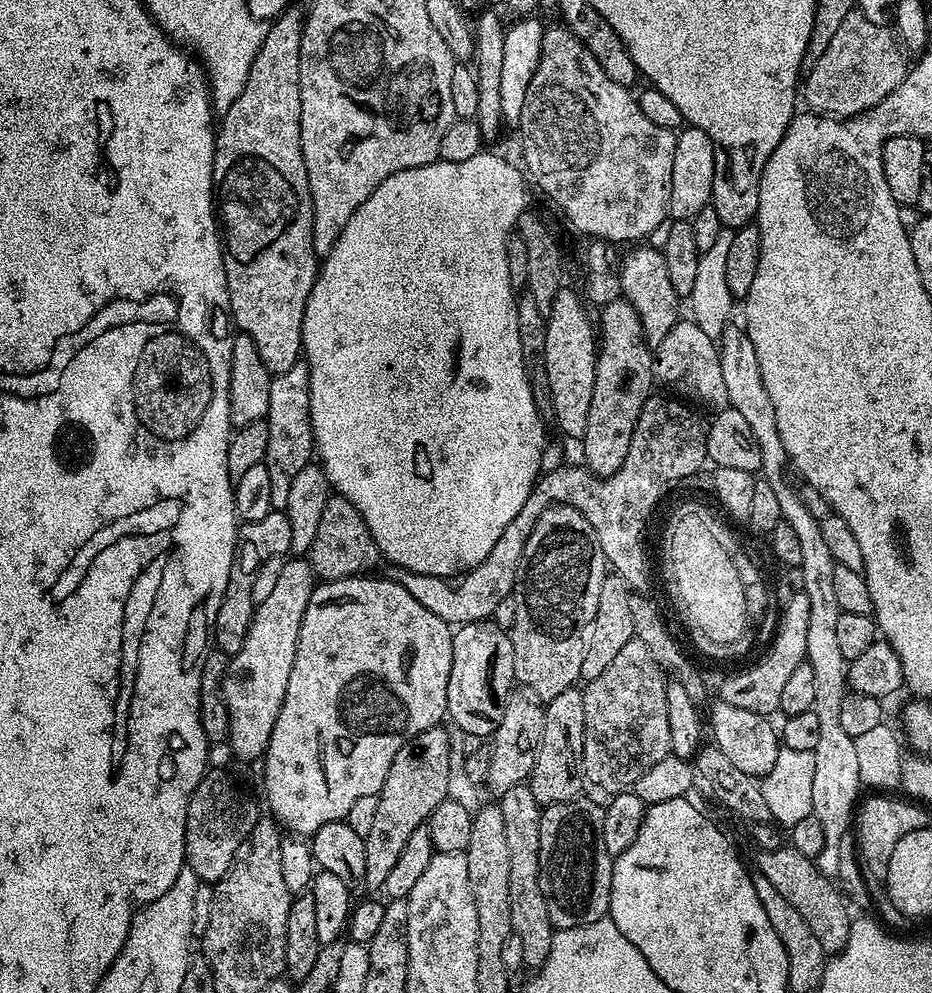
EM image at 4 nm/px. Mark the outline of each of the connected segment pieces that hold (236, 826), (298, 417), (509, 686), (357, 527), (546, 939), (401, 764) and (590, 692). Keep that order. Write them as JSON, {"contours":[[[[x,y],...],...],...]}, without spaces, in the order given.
{"contours":[[[[215,770],[205,772],[192,791],[190,806],[186,810],[186,866],[194,870],[201,882],[221,880],[230,870],[238,846],[252,833],[261,818],[262,808],[260,812],[255,798],[247,796],[230,773]]],[[[301,362],[290,366],[290,370],[273,375],[266,419],[270,438],[266,445],[264,465],[270,474],[270,502],[273,509],[283,510],[290,498],[290,485],[293,484],[298,470],[314,460],[316,443],[310,422],[310,370],[307,364]]],[[[479,620],[473,624],[461,624],[452,633],[452,665],[450,666],[450,682],[446,686],[446,702],[448,703],[447,719],[466,735],[491,737],[502,722],[502,714],[506,714],[506,702],[513,695],[516,675],[514,674],[514,650],[512,638],[507,631],[488,620]]],[[[335,494],[329,495],[326,507],[322,509],[322,519],[318,522],[312,549],[307,552],[306,558],[312,563],[317,577],[324,582],[371,573],[371,568],[382,560],[362,514],[354,510],[349,500]]],[[[527,783],[510,786],[510,790],[506,790],[506,794],[498,797],[498,803],[506,825],[506,842],[510,849],[510,922],[512,923],[512,935],[515,943],[520,943],[521,962],[529,968],[528,970],[535,970],[544,965],[546,958],[550,954],[550,942],[554,931],[550,922],[550,910],[546,910],[546,898],[542,898],[542,886],[540,885],[538,850],[540,849],[540,814],[542,805],[536,801],[531,787]]],[[[447,727],[422,730],[422,734],[410,738],[402,750],[394,754],[394,762],[390,762],[390,774],[386,774],[386,782],[382,782],[382,790],[376,797],[378,810],[374,813],[370,834],[364,836],[366,858],[363,887],[383,889],[386,877],[394,862],[398,862],[398,854],[402,854],[402,846],[406,846],[410,834],[414,834],[416,828],[427,825],[438,802],[448,799],[449,774],[450,738]]],[[[633,639],[626,642],[626,646],[622,646],[622,651],[614,657],[614,662],[610,662],[610,666],[606,666],[606,670],[602,670],[602,674],[598,674],[598,678],[587,681],[586,687],[583,689],[584,709],[586,710],[586,726],[584,727],[584,778],[589,785],[593,784],[596,788],[601,788],[607,794],[615,794],[617,792],[627,792],[638,782],[638,778],[642,777],[644,771],[648,767],[654,766],[656,762],[661,762],[666,758],[672,750],[670,746],[670,718],[666,718],[666,676],[662,669],[658,666],[658,662],[654,662],[654,658],[650,654],[650,650],[646,650],[646,642]]]]}

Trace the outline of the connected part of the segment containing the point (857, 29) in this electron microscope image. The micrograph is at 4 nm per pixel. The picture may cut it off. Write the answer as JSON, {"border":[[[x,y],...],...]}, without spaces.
{"border":[[[853,10],[838,25],[822,58],[807,69],[802,80],[803,103],[822,116],[851,118],[869,112],[904,80],[910,67],[904,55],[901,41],[885,25],[870,22],[866,14]]]}

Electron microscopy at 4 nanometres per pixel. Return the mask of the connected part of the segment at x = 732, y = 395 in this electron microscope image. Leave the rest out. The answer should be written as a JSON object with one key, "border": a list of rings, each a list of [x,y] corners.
{"border":[[[729,322],[718,337],[718,351],[722,366],[722,386],[726,390],[727,407],[738,410],[746,418],[754,439],[762,450],[760,472],[778,498],[778,507],[782,509],[781,521],[794,529],[794,535],[802,549],[802,562],[798,569],[802,574],[800,588],[810,602],[810,618],[806,629],[806,662],[814,669],[815,693],[812,712],[818,714],[818,746],[814,746],[814,780],[811,787],[813,794],[812,816],[822,830],[824,845],[815,856],[816,868],[824,876],[835,878],[838,874],[838,862],[841,858],[841,839],[850,832],[861,799],[862,785],[859,778],[855,736],[846,734],[842,727],[842,698],[849,692],[847,660],[838,647],[836,627],[841,611],[834,591],[834,570],[837,562],[826,547],[826,538],[822,538],[820,521],[812,516],[802,502],[799,491],[792,489],[784,481],[784,471],[789,471],[790,461],[786,446],[782,446],[782,434],[778,434],[778,422],[774,418],[774,402],[766,394],[762,382],[762,370],[758,366],[758,354],[754,342],[750,342],[747,331],[739,323]]]}

